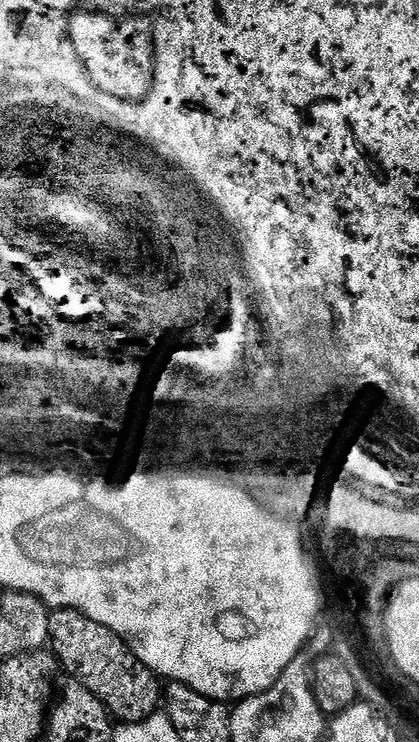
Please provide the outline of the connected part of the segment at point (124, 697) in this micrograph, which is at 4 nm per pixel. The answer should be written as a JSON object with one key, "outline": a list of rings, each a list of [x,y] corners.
{"outline":[[[69,608],[49,611],[49,636],[47,643],[59,667],[68,671],[90,694],[97,696],[108,709],[111,719],[121,724],[142,722],[157,715],[162,704],[162,684],[156,673],[140,661],[124,639]]]}

